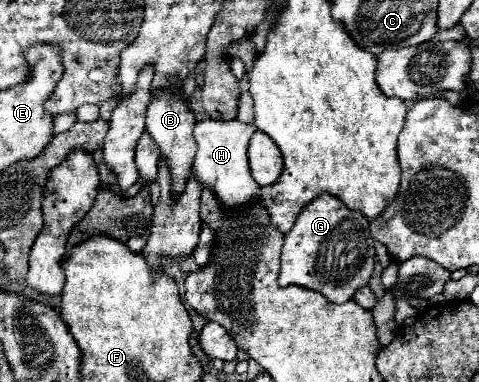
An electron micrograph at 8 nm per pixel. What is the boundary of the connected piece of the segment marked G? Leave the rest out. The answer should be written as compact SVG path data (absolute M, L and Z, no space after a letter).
M320 194L298 216L294 230L286 234L282 246L280 286L302 286L324 294L330 302L342 304L354 298L356 290L368 284L376 262L374 240L366 218L354 210L346 210L332 194Z

